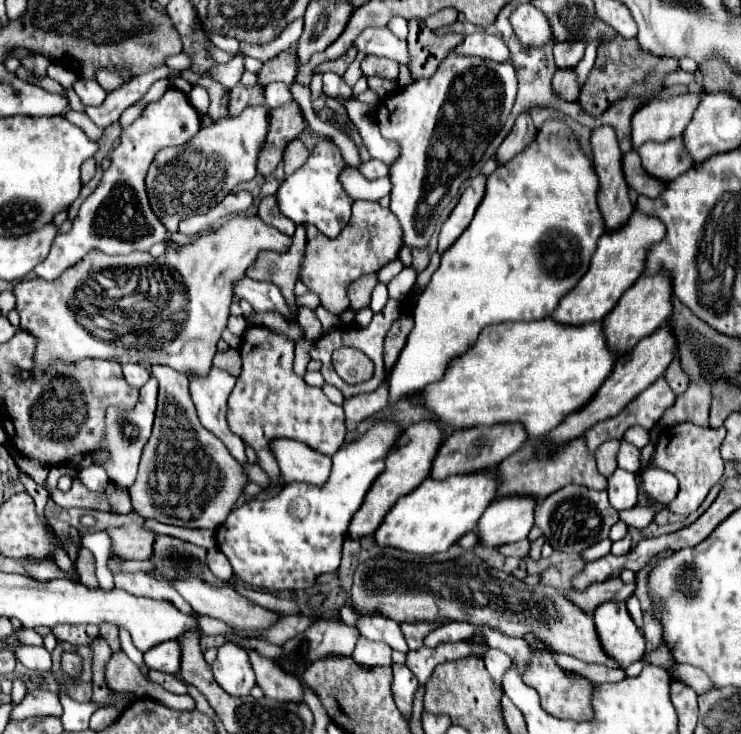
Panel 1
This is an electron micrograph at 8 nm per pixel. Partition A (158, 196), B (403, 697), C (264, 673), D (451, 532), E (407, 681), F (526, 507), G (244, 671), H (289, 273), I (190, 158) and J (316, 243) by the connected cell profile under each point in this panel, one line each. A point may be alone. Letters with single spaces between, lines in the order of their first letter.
A I
B E
C
D
F
G
H
J

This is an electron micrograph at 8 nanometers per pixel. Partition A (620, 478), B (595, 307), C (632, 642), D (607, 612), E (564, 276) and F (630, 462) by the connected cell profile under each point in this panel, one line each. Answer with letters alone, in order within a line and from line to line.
A
B
C D
E
F

